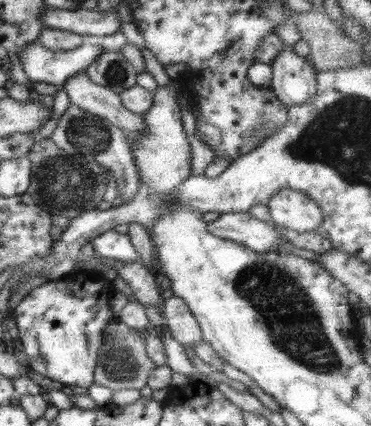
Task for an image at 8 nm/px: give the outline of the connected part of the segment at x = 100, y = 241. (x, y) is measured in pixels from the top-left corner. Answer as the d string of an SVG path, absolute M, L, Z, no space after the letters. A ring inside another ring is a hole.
M115 229L107 230L100 236L94 237L90 244L100 257L122 260L128 263L138 261L138 252L130 241L130 237L127 234L117 232Z

